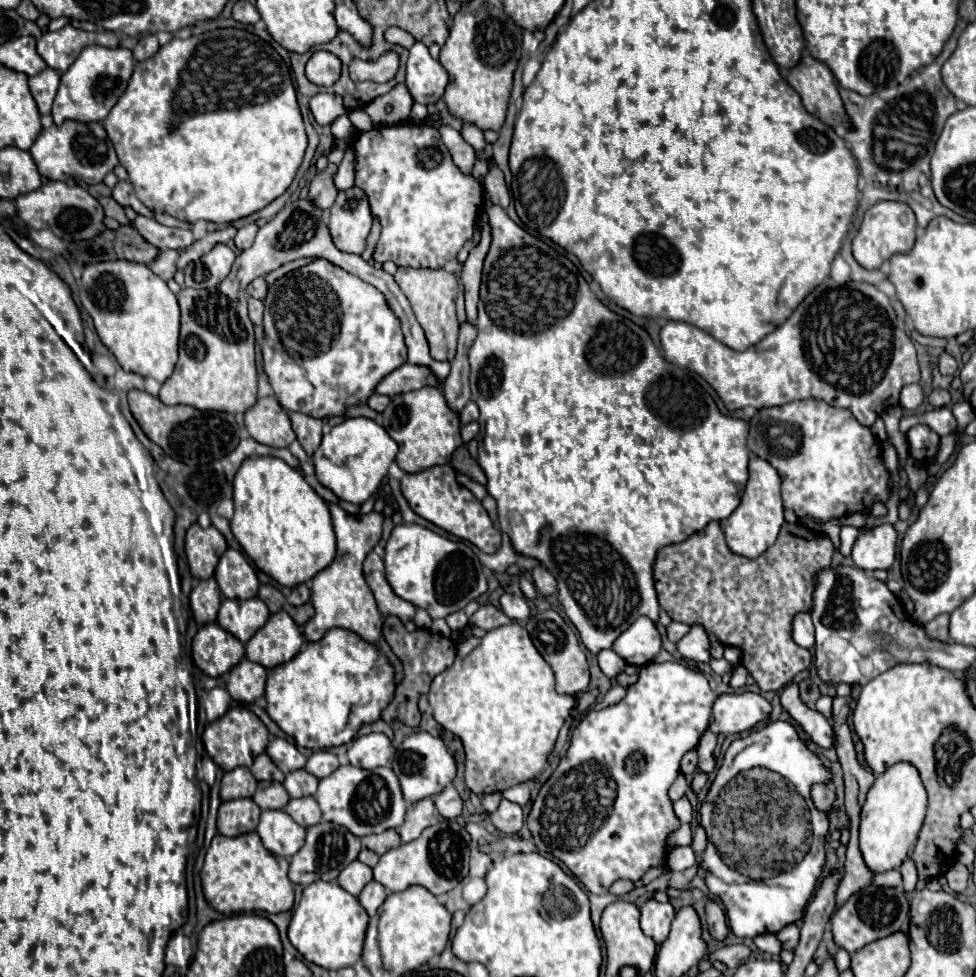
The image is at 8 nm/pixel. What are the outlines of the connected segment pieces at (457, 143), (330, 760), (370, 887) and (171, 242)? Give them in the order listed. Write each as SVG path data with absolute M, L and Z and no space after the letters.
M440 126L440 134L442 134L442 140L444 140L446 148L448 148L450 154L452 154L454 164L456 164L464 174L472 174L472 168L474 168L474 162L476 162L474 148L460 136L458 130L454 130L454 128L450 128L450 126Z
M318 750L318 752L314 752L314 754L308 758L304 770L308 770L308 772L314 774L318 780L322 780L322 778L326 778L328 774L332 774L338 766L340 766L340 764L338 764L338 758L336 758L332 752L328 752L328 750Z
M372 880L372 882L368 882L366 888L360 892L358 902L362 904L362 908L364 908L370 916L374 916L376 910L378 910L378 908L382 906L382 902L386 900L386 896L388 896L388 892L384 890L384 886L380 886L376 880Z
M138 216L134 220L134 228L158 250L166 250L166 248L186 248L194 242L192 232L190 230L180 230L180 228L168 228L162 226L160 222L146 218L146 216Z

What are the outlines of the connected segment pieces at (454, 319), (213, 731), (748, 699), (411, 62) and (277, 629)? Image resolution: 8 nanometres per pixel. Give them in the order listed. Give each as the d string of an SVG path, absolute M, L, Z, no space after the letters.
M398 268L394 274L396 284L406 294L416 320L426 332L426 340L430 344L430 354L438 362L450 362L456 354L456 340L458 340L458 316L456 316L456 294L458 282L452 272L446 270L414 270L414 268Z
M236 706L230 708L220 720L212 722L206 730L204 730L204 746L208 756L214 760L214 764L218 764L222 770L234 770L236 766L252 766L254 758L266 752L266 746L270 742L268 738L268 730L266 726L260 722L260 718L250 712L246 706Z
M754 692L718 696L712 708L710 730L714 734L742 734L768 720L772 706Z
M414 42L406 64L406 86L412 98L424 106L436 104L448 84L448 74L438 60L434 60L422 42Z
M276 612L246 642L246 658L272 670L284 662L290 662L304 646L306 638L300 626L296 626L286 612Z

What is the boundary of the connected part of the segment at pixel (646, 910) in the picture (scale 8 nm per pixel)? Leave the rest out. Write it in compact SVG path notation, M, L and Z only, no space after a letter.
M648 898L640 906L640 926L642 926L644 934L654 938L658 944L662 944L666 940L674 916L676 916L676 912L670 902L662 904L654 898Z

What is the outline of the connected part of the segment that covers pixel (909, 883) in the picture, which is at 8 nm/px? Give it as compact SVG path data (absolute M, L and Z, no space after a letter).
M910 858L904 860L904 864L900 866L900 874L902 874L902 882L904 882L904 892L912 894L914 886L916 886L916 868Z

